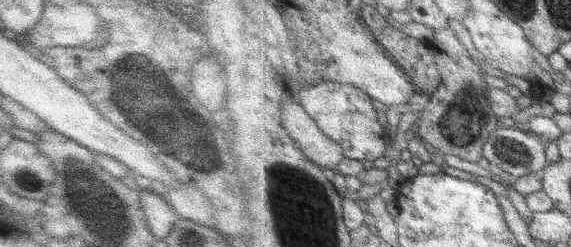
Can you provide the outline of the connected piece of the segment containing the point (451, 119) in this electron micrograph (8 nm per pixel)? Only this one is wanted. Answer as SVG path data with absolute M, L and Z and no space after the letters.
M454 27L434 30L432 35L430 44L436 53L436 65L440 67L443 84L435 95L430 96L429 104L424 108L415 127L420 138L434 146L435 153L454 154L464 160L478 163L485 157L488 139L500 129L499 115L488 98L489 85L482 78L483 73L488 73L482 68L482 62L480 64L474 61L474 57L458 39Z

